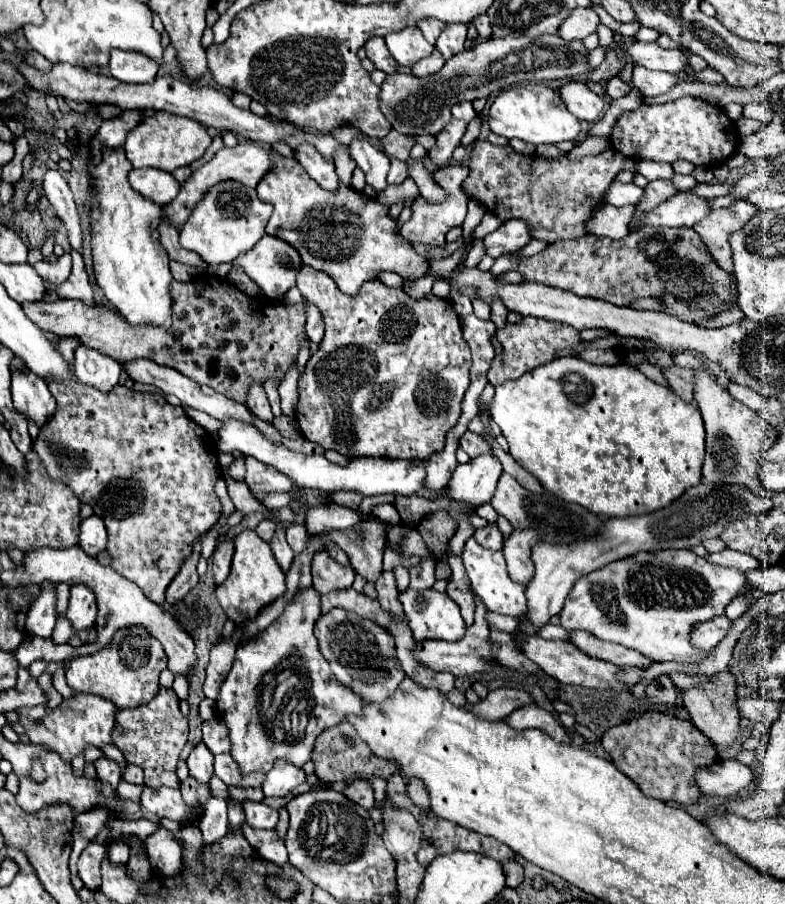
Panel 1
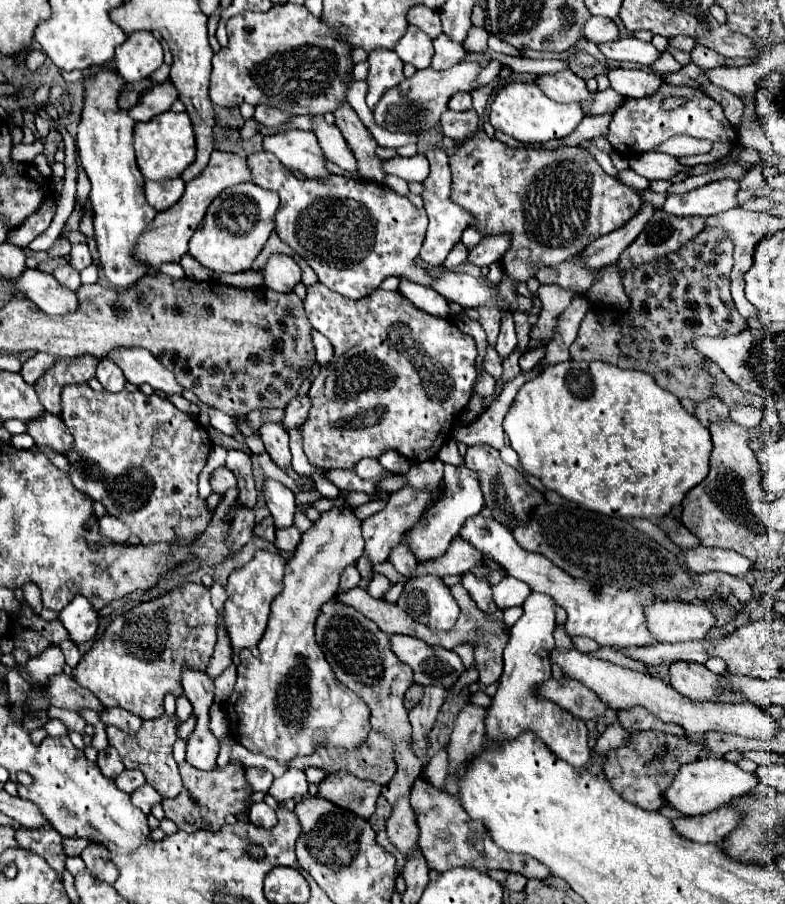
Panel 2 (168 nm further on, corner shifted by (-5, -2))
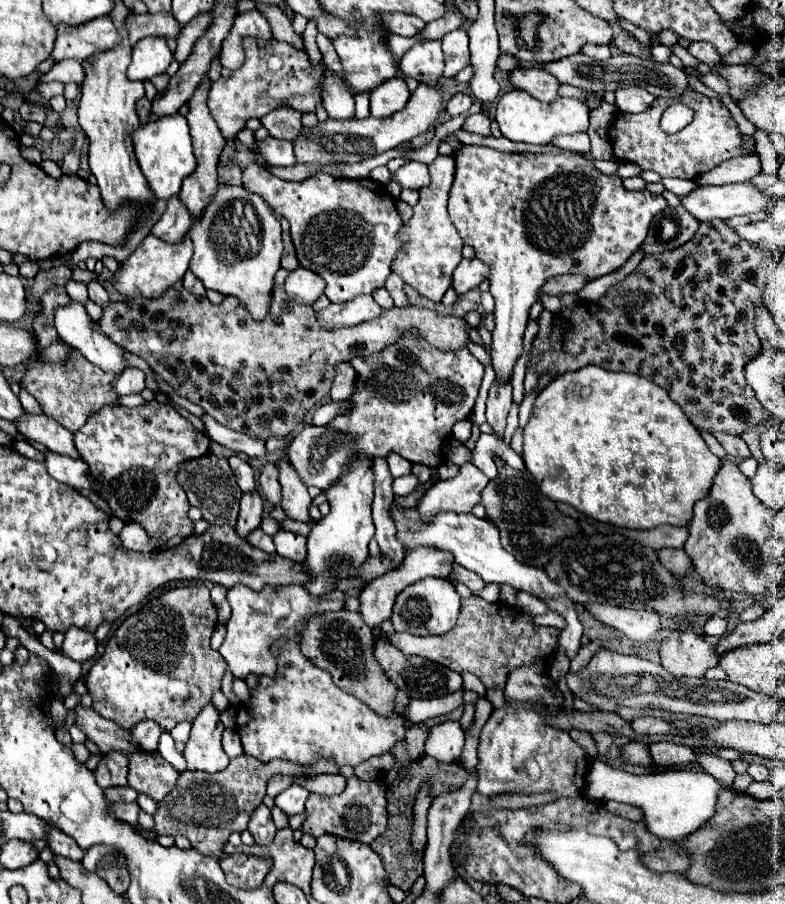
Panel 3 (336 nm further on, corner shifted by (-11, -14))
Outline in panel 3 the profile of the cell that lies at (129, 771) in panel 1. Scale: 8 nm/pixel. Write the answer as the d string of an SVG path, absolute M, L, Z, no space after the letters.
M118 786L118 788L106 788L104 794L112 800L112 802L136 802L138 792L130 786Z

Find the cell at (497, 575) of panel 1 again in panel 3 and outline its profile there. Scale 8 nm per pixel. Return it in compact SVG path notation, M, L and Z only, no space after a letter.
M392 504L392 518L396 520L398 540L404 544L406 550L414 548L414 546L444 548L454 554L456 564L476 572L484 582L508 584L514 590L522 590L522 592L528 592L528 594L532 594L536 598L544 598L544 600L554 600L554 598L566 596L564 588L560 584L556 584L546 574L544 568L536 568L536 566L518 562L508 550L504 550L500 544L498 528L488 520L480 520L474 514L444 512L440 516L434 516L430 522L422 522L414 508L396 508L394 504Z

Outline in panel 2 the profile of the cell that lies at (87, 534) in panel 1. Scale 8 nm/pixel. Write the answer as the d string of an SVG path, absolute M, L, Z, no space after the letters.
M110 514L100 518L100 532L112 542L126 542L130 536L130 530L122 524L122 520L118 520L116 516L110 516Z

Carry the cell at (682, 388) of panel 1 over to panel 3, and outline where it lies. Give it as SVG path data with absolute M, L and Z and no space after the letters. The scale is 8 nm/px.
M716 432L714 436L722 444L722 448L726 450L726 454L730 458L736 458L736 456L738 458L748 458L750 456L750 450L740 436L734 436L734 434L728 434L728 432Z

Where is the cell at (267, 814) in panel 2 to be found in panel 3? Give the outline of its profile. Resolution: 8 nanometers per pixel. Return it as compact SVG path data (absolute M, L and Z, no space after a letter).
M260 804L260 808L256 808L256 814L252 814L248 830L252 832L256 844L260 844L260 846L268 846L274 840L276 826L274 826L270 810L264 804Z

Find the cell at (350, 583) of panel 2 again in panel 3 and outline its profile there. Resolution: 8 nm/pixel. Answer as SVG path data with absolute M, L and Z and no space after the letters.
M234 586L228 590L228 602L232 606L232 616L226 624L226 638L220 646L220 654L232 670L234 678L246 678L248 674L258 676L274 676L276 674L276 658L270 652L270 646L280 636L294 636L294 628L302 618L310 614L322 614L344 610L346 594L336 590L330 596L316 598L302 592L300 586L264 586L262 590L252 590L248 586Z

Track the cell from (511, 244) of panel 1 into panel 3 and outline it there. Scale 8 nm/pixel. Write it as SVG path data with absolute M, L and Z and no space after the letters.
M464 258L458 264L458 268L456 268L454 276L452 276L452 284L454 284L454 288L456 288L458 294L464 294L464 292L476 288L482 280L486 280L488 274L490 274L488 264L480 262L478 258L472 258L472 260Z

